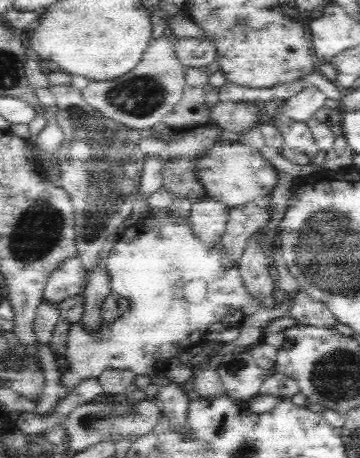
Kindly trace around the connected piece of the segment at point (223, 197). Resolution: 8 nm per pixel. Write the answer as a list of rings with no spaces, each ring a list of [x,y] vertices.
[[[215,140],[213,146],[201,150],[191,162],[195,168],[195,178],[199,186],[207,192],[207,196],[221,200],[229,208],[247,202],[257,202],[265,194],[273,192],[277,184],[277,170],[261,156],[261,152],[239,142]]]

